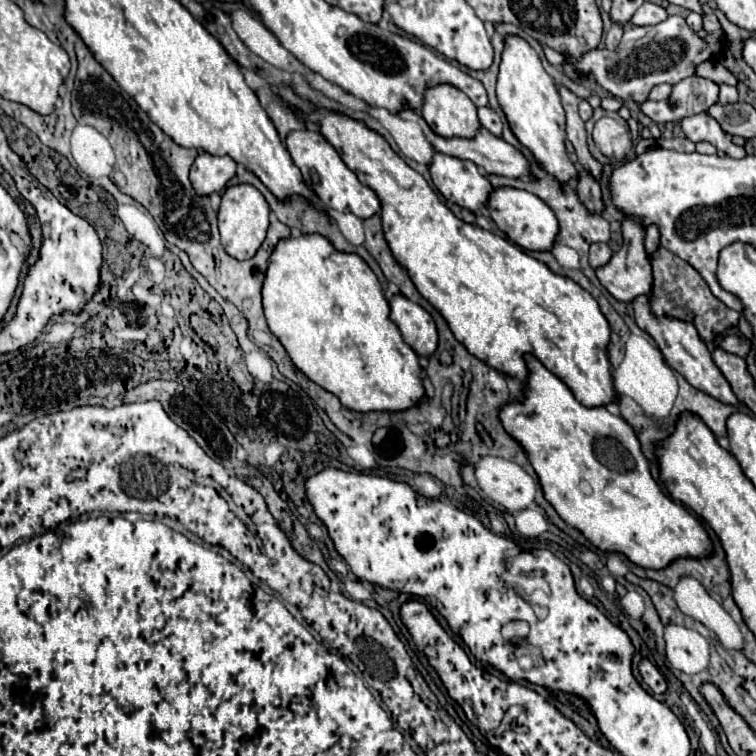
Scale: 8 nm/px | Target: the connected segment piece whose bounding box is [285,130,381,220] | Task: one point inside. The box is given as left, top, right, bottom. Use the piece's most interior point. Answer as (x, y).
(338, 187)

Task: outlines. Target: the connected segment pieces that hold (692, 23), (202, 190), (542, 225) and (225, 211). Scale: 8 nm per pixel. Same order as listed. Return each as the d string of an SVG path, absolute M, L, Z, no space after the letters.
M691 12L689 16L687 16L687 24L689 24L689 28L699 36L699 38L705 38L705 30L703 30L703 18L699 16L699 14L695 14L695 12Z
M201 152L191 166L191 184L199 196L223 192L227 182L235 176L235 162L231 156L211 156Z
M517 188L493 190L487 202L487 210L495 220L495 224L509 236L509 240L513 240L523 250L547 252L555 246L555 240L559 234L557 216L551 212L551 208L547 208L547 204L543 204L543 200L539 200L537 196L531 196L531 192L523 192Z
M239 184L225 190L219 208L219 232L221 244L229 256L237 260L251 260L257 254L259 246L263 244L267 228L269 228L269 204L257 188L249 184Z

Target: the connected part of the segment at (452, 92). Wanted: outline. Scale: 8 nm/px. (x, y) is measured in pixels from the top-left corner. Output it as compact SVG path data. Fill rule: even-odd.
M441 84L425 92L421 116L443 138L475 138L481 124L477 108L461 90Z

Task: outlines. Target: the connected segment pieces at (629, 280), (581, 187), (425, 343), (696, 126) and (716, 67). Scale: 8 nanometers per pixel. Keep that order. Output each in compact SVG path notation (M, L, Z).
M633 218L633 228L623 230L623 248L613 254L613 258L597 268L597 278L599 282L609 290L609 294L613 298L617 298L619 302L633 302L637 296L649 294L651 292L651 264L647 262L647 254L645 254L645 226L639 224L637 218Z
M587 172L579 174L577 180L577 196L583 200L589 212L601 212L603 210L603 200L601 200L601 188L597 180L591 180Z
M397 294L389 300L391 320L399 326L403 340L419 354L431 356L437 350L437 328L427 310Z
M707 112L683 118L681 120L681 128L683 128L685 136L691 142L707 140L713 146L717 146L717 150L723 150L729 156L735 156L735 158L743 158L745 156L745 148L733 144L731 138L729 138L729 134L723 132L723 128L717 124L717 120L711 118Z
M713 60L701 62L701 64L697 66L695 74L707 74L707 78L713 80L713 82L725 82L725 84L731 84L731 86L737 84L735 76L733 76L727 68L723 68L719 62L713 62Z

